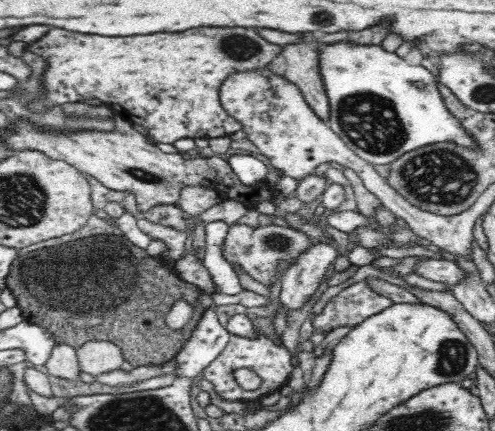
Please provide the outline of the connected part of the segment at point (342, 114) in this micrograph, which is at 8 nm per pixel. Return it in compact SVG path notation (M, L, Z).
M349 42L329 44L320 53L320 74L330 101L328 125L354 153L369 164L386 165L395 162L405 153L415 149L451 142L462 149L479 153L474 135L449 111L440 94L439 77L430 69L410 65L395 54L376 45L357 45Z

